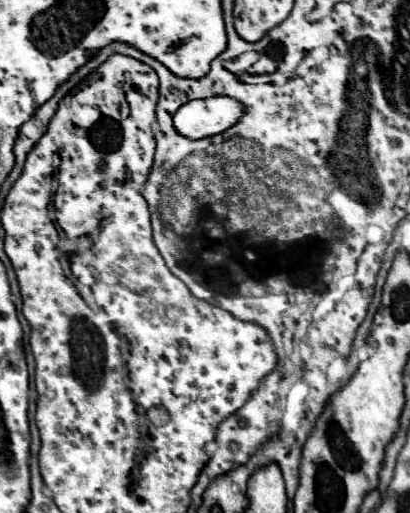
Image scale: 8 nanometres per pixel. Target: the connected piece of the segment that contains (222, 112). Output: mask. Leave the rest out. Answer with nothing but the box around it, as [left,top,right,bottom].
[173,95,245,139]

